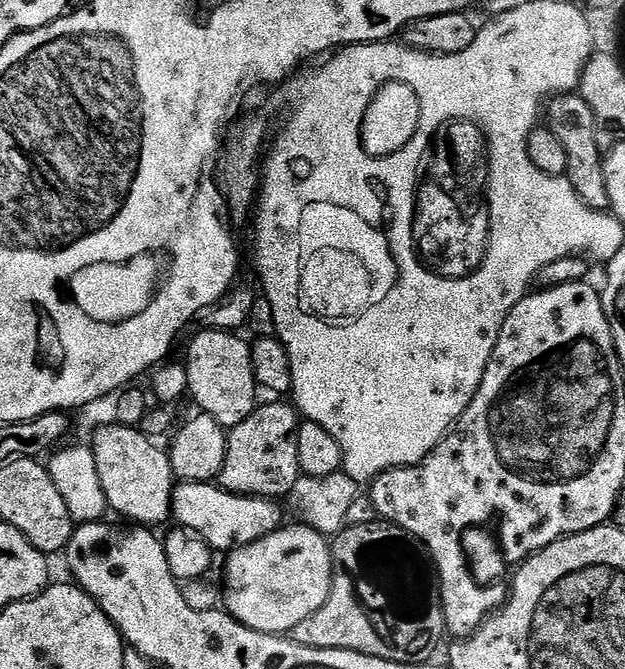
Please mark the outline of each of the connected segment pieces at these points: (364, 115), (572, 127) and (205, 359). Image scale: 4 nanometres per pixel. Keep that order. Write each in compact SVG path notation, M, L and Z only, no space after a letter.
M408 80L372 84L372 96L368 96L368 104L364 104L364 112L360 112L360 124L356 124L356 148L360 148L360 156L364 156L364 160L392 160L392 156L400 156L408 143L420 136L419 120L424 120L424 104L420 104L420 92L416 92Z
M565 94L553 99L546 108L546 127L566 146L566 166L568 171L566 179L574 186L578 198L587 208L593 208L599 212L608 207L606 198L606 178L604 177L604 162L602 159L602 147L596 141L598 125L594 118L594 110L579 94Z
M203 330L188 344L187 395L197 404L203 415L217 420L225 430L230 430L258 407L258 385L252 369L249 341L239 340L239 335L228 330Z

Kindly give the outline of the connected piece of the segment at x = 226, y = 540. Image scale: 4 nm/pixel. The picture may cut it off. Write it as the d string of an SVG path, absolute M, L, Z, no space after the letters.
M180 482L172 489L171 519L181 529L199 536L217 553L228 554L237 548L245 548L256 540L268 536L281 527L280 508L275 499L262 496L239 496L227 492L212 482L193 484Z

